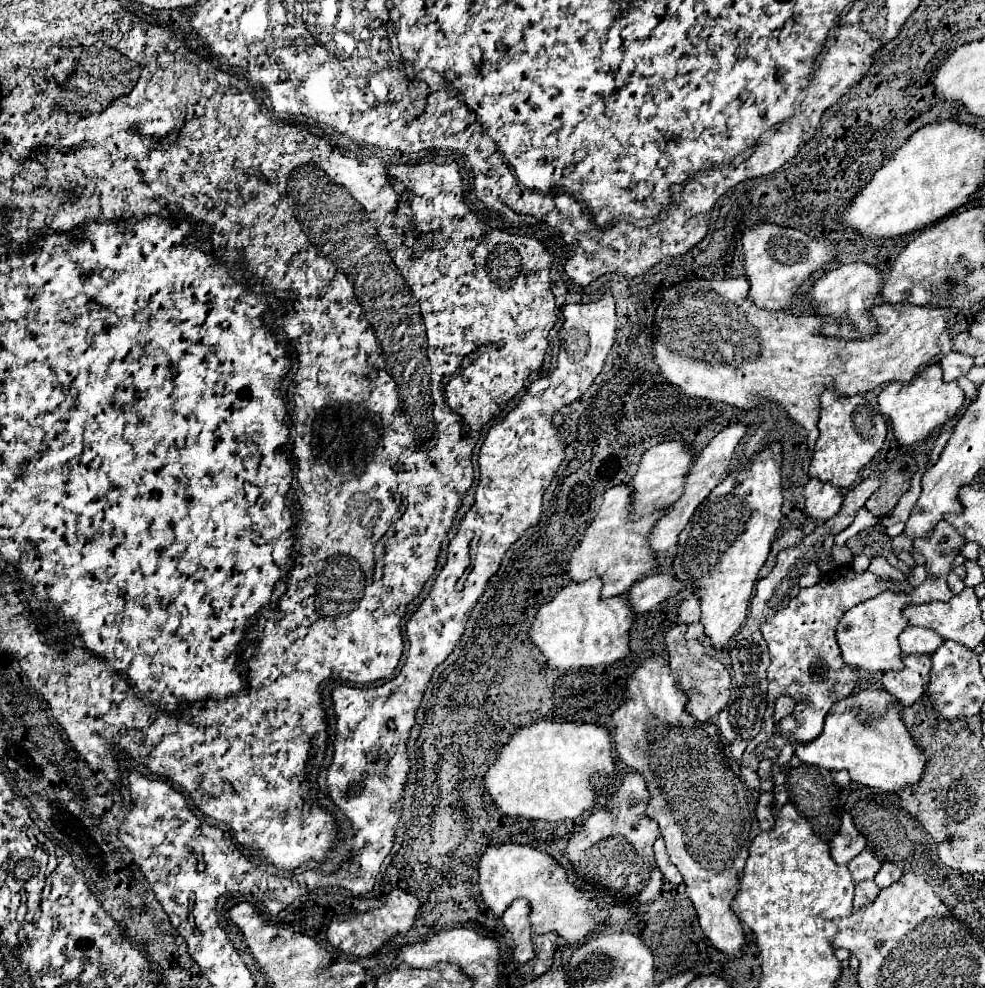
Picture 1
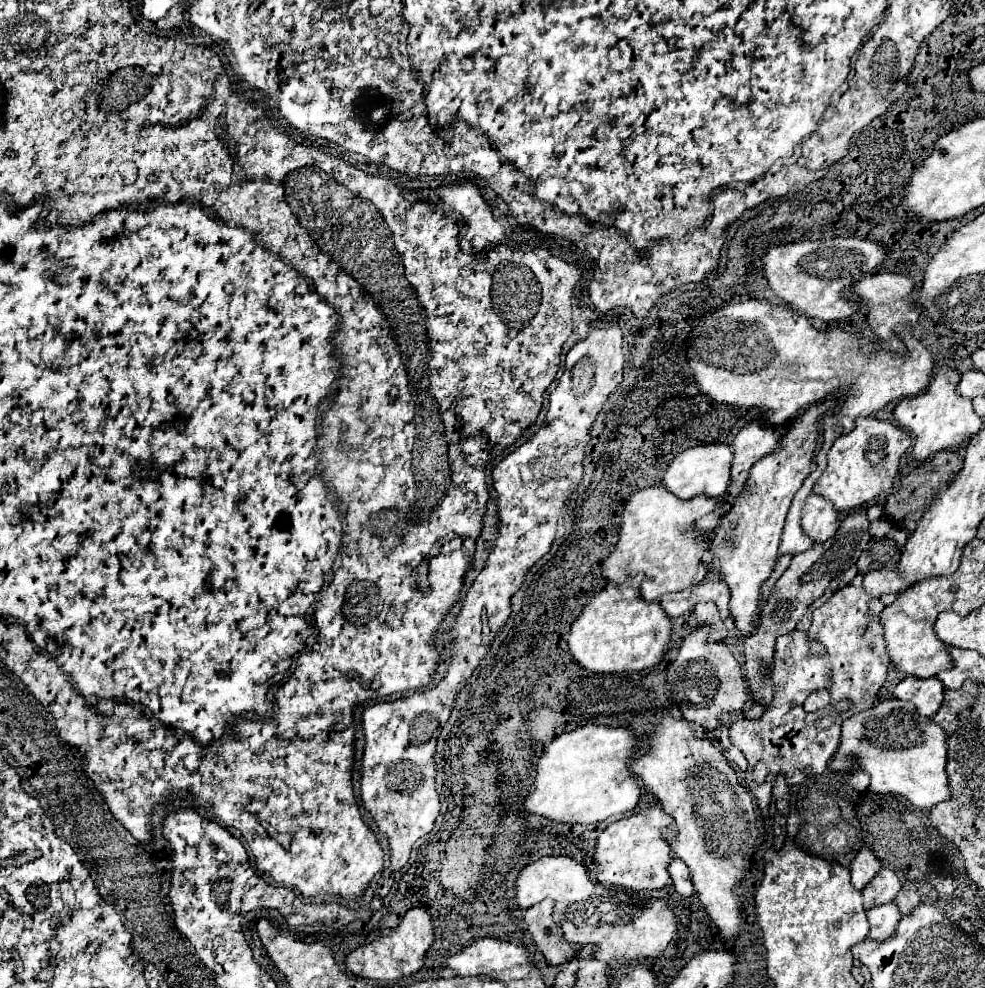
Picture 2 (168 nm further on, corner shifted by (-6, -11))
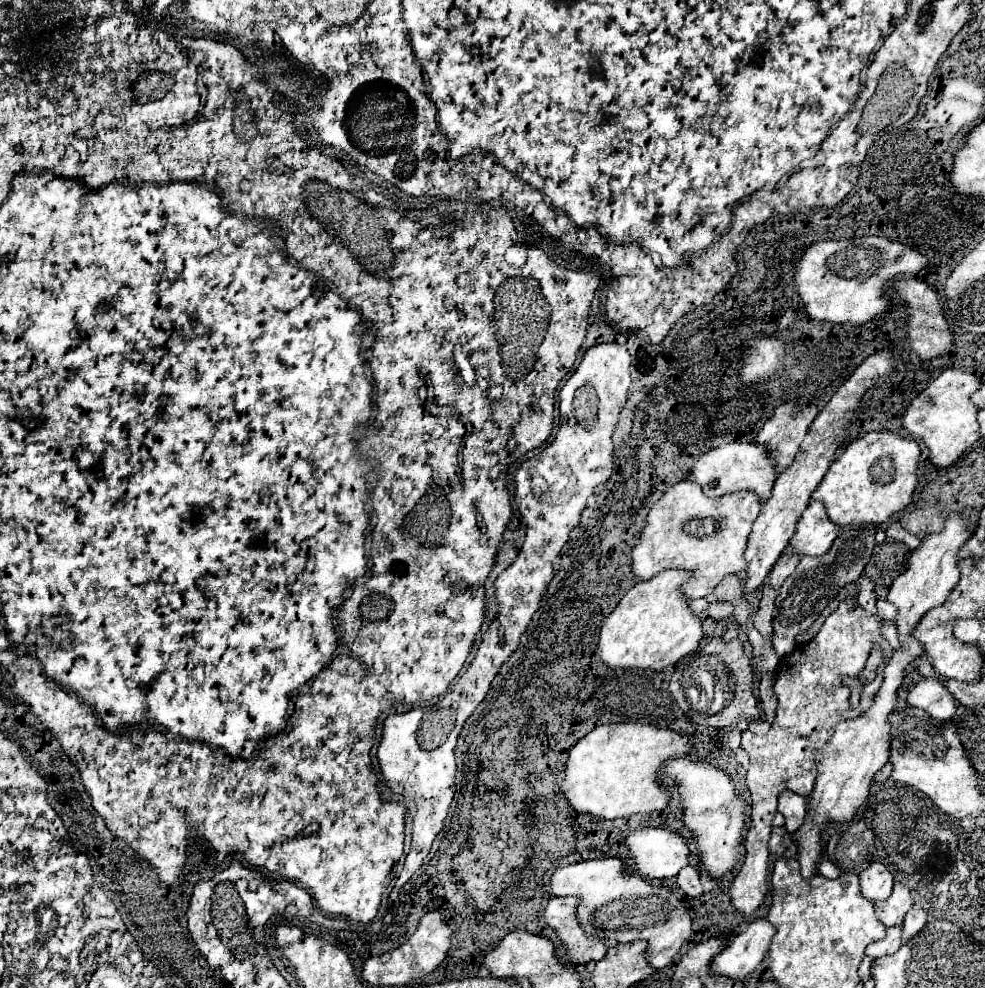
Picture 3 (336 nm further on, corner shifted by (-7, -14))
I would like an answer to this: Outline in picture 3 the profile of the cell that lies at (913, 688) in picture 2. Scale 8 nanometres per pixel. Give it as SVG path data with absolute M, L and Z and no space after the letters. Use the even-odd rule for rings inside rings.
M922 679L914 687L910 687L908 705L928 711L938 721L948 721L956 713L956 699L952 701L950 691L938 679Z

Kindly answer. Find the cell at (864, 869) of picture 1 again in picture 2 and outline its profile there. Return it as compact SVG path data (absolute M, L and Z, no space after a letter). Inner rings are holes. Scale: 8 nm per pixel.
M891 870L879 872L879 876L863 890L865 910L893 902L895 896L899 894L899 890L901 890L901 882L895 872L891 872Z

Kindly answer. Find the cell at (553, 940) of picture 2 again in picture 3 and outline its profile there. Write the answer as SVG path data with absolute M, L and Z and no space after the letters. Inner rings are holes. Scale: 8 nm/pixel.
M554 897L548 901L542 919L548 927L556 931L566 949L568 959L574 965L584 965L588 961L600 961L606 955L610 943L606 939L586 937L582 929L578 929L576 921L576 899L574 897Z

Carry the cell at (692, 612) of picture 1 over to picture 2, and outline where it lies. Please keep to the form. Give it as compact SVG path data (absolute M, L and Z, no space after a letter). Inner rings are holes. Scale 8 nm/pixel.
M701 602L701 604L697 604L697 606L695 606L695 616L697 616L701 622L709 624L713 630L715 630L715 628L723 628L723 620L721 620L721 616L719 616L719 610L717 610L715 602Z

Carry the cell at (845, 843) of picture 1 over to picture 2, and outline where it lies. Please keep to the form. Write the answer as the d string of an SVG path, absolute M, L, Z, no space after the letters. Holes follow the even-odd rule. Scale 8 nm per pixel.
M861 848L851 864L851 884L855 890L863 890L879 872L883 870L881 862L869 848Z

